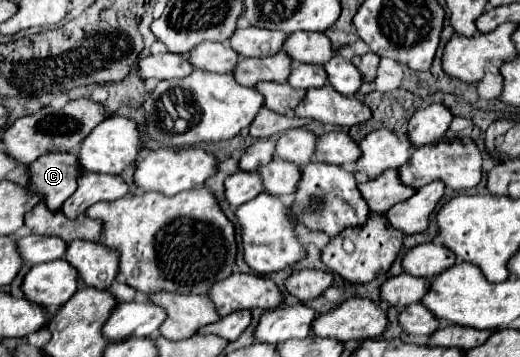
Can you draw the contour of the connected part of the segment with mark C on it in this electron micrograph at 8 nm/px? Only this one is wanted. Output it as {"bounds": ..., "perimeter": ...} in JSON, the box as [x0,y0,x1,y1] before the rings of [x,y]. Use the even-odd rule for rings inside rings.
{"bounds":[28,152,80,210],"perimeter":[[[56,152],[44,154],[28,166],[28,190],[40,196],[50,210],[60,210],[60,206],[76,190],[76,178],[80,176],[80,166],[74,154]]]}

